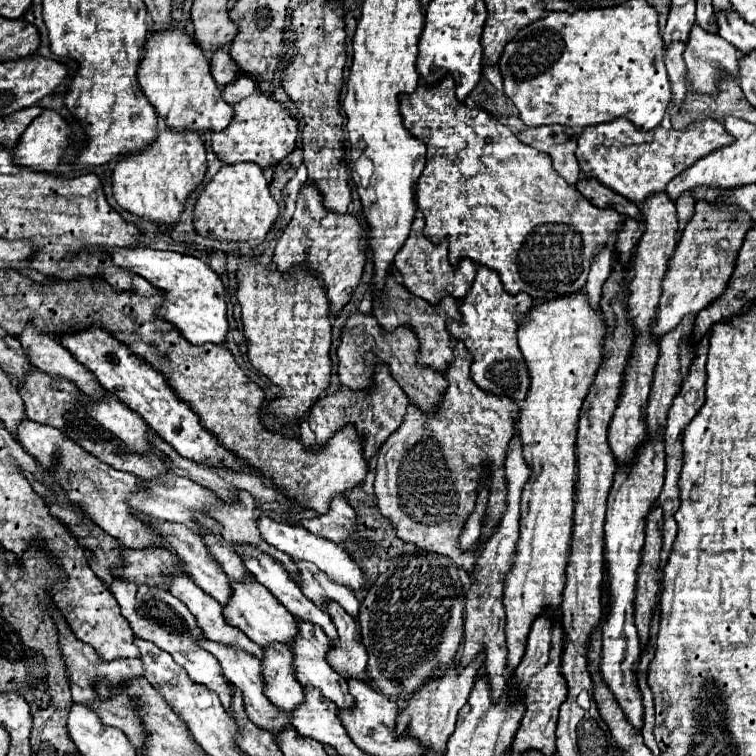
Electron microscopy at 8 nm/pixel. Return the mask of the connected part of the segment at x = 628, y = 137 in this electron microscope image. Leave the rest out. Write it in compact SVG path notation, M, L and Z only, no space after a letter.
M703 117L703 121L697 121L691 125L691 129L685 131L665 131L663 127L653 131L639 131L627 119L613 119L583 129L575 155L587 179L595 177L629 201L641 203L647 197L661 193L667 183L687 167L729 143L733 143L733 137L725 131L723 123L711 121L709 117Z

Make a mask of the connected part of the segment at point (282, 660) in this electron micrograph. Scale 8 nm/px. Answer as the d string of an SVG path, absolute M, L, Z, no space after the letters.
M271 645L265 649L263 669L267 679L267 697L279 709L293 711L305 699L303 687L295 675L293 651L287 645Z

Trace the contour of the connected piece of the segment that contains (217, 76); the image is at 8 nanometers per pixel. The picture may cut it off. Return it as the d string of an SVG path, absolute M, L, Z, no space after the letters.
M225 47L221 49L215 49L211 53L211 73L213 73L213 79L225 87L231 79L235 79L239 75L239 67L237 63L231 59L229 51Z

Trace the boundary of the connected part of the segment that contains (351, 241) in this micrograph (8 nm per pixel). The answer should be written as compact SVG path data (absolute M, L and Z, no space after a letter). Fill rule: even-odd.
M311 181L303 183L297 195L295 213L277 239L273 263L281 271L291 269L295 263L315 269L327 287L331 309L339 311L349 301L351 291L357 287L365 259L365 229L361 227L361 221L351 213L335 213L327 209L323 205L319 187Z

